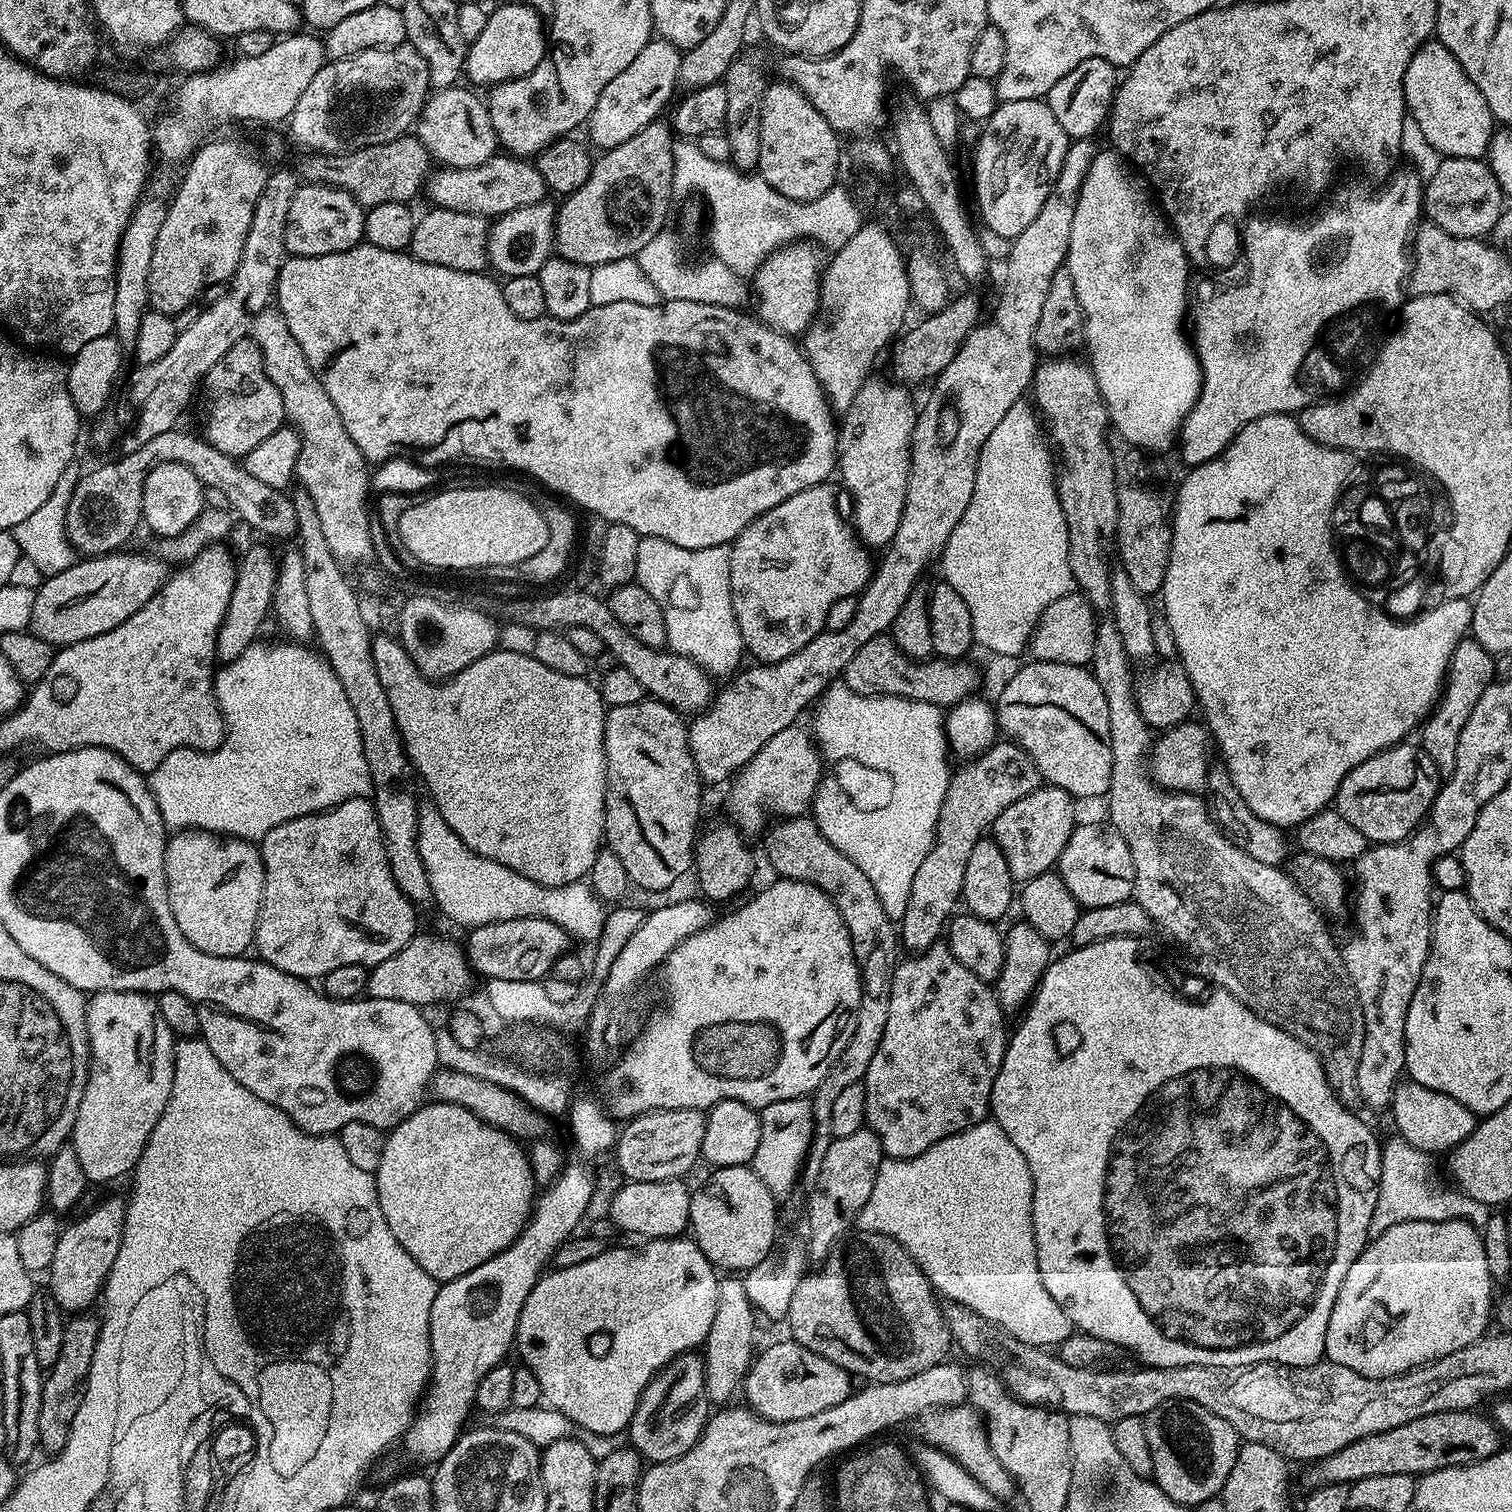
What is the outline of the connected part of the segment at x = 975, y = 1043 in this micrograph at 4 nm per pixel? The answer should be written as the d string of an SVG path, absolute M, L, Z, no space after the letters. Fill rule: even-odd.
M937 942L924 952L901 959L890 982L890 1015L878 1051L862 1081L866 1090L867 1127L882 1144L890 1160L912 1160L930 1150L942 1138L950 1138L986 1119L992 1103L994 1078L1002 1066L1009 1033L1004 1032L1005 1013L1000 1010L996 993L984 984L954 954L947 943Z

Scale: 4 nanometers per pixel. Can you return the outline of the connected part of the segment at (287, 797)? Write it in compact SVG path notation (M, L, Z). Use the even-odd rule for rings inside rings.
M296 642L283 643L254 643L241 656L223 665L215 673L216 703L220 705L220 715L224 717L226 725L224 742L219 748L213 748L210 752L200 752L196 748L175 748L170 754L166 754L166 758L162 758L160 765L147 777L148 787L152 789L154 798L158 802L158 810L169 829L214 832L225 838L259 842L266 833L274 830L274 826L282 826L282 822L290 822L294 818L309 816L315 812L327 812L334 805L352 800L355 796L371 797L372 779L370 770L366 766L366 754L362 750L362 734L358 730L358 718L354 718L354 706L350 706L350 698L346 698L346 690L342 690L342 682L338 682L334 670L323 655L315 651L312 653L308 646L301 646Z

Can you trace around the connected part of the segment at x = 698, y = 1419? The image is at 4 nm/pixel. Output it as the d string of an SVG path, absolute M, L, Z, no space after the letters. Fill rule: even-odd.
M695 1351L683 1352L648 1383L628 1423L626 1436L645 1461L661 1464L684 1456L695 1446L709 1415L710 1401L704 1395L703 1359Z

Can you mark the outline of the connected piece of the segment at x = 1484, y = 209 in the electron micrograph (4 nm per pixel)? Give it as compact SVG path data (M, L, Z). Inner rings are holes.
M1449 156L1438 166L1434 178L1424 184L1422 212L1431 223L1446 230L1446 234L1478 240L1487 237L1487 232L1495 233L1498 218L1506 210L1504 203L1502 186L1483 159Z

